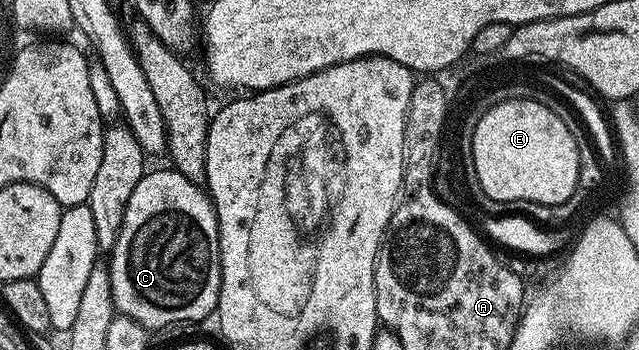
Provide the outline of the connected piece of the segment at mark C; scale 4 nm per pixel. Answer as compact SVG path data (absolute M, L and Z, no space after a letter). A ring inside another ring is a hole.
M165 166L158 172L146 171L139 186L135 186L110 256L113 257L108 257L107 263L113 307L120 315L142 324L146 330L169 328L188 320L205 320L208 316L210 319L216 313L221 293L221 236L217 232L217 213L213 210L212 199L172 167Z

